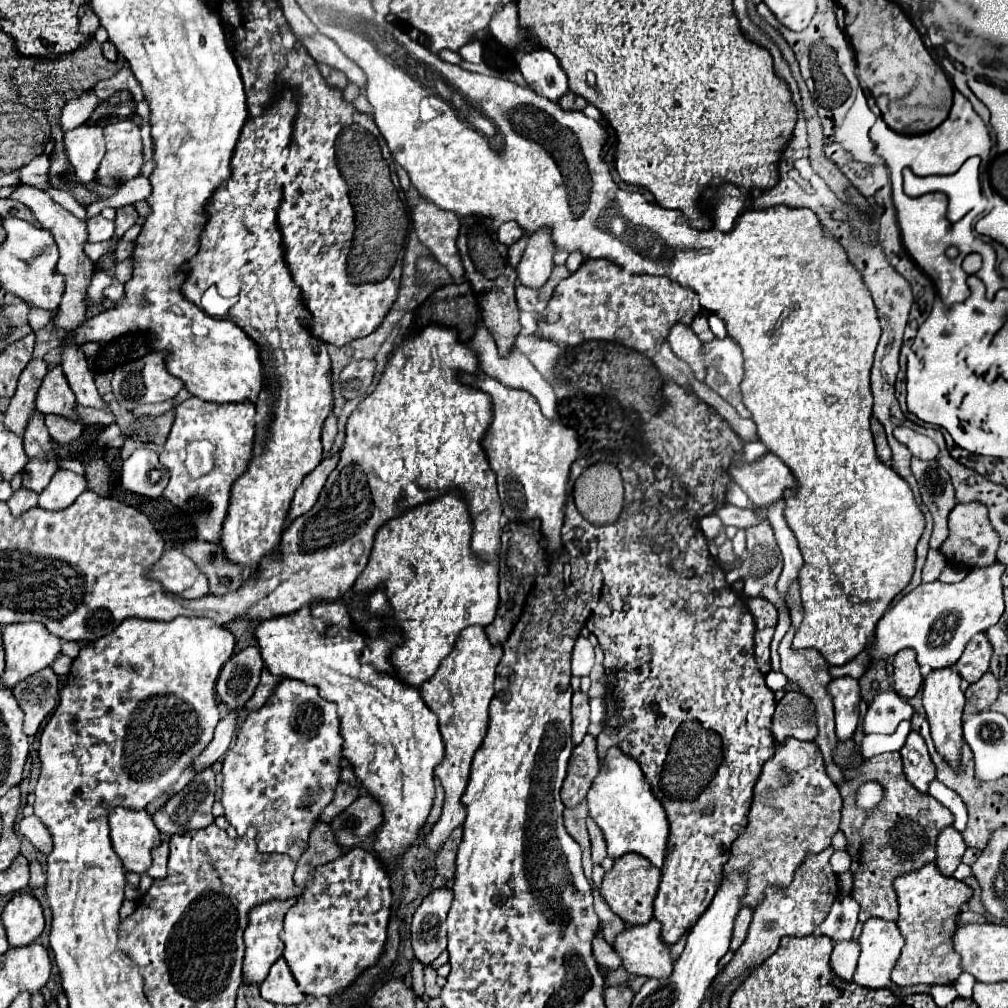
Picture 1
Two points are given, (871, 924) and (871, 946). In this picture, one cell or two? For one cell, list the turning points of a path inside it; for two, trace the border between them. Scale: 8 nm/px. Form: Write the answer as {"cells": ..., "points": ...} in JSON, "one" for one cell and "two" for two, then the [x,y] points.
{"cells":"one","points":[[877,947]]}

